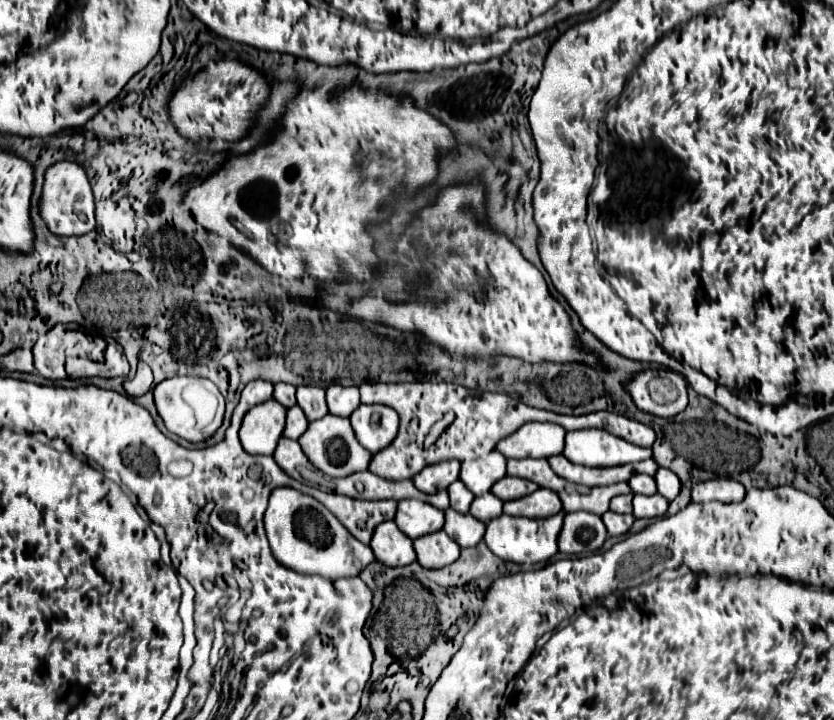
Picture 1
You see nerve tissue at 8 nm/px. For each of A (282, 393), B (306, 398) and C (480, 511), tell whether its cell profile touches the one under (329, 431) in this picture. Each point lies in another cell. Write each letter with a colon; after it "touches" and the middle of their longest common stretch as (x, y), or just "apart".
A: apart
B: touches (320, 418)
C: apart

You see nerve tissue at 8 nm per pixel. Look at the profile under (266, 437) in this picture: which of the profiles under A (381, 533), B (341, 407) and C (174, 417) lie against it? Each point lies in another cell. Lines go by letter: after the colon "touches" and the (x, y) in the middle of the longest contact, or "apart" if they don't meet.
A: apart
B: apart
C: apart

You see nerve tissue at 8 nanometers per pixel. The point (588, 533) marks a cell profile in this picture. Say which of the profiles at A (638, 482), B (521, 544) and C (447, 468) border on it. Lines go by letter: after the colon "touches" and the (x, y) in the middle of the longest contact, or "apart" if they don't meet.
A: apart
B: touches (559, 531)
C: apart

